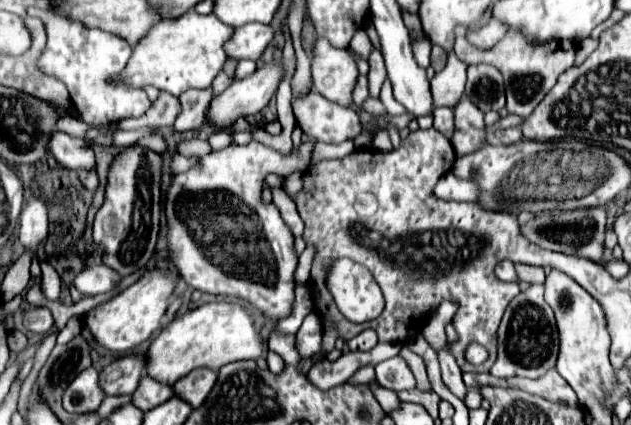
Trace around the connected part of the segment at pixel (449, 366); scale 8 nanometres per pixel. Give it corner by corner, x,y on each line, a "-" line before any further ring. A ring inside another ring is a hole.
445,344
443,348
439,348
437,356
439,356
439,364
441,364
443,382
447,384
447,388
449,388
455,396
463,398
463,396
465,396
465,392
467,392
467,388
465,388
465,384
463,384
463,380
461,380
461,368
457,366
455,356
451,354
449,346

